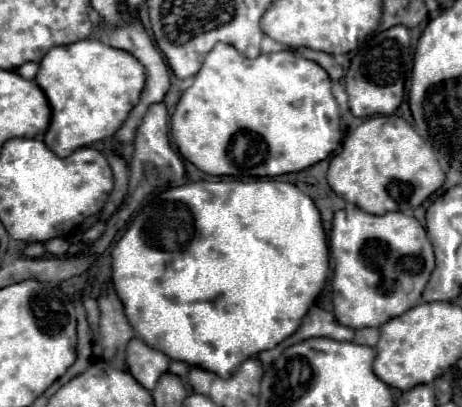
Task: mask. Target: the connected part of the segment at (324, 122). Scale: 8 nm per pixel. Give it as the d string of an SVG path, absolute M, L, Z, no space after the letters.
M217 43L205 57L193 85L181 95L171 115L171 133L179 153L209 175L277 177L303 171L329 157L341 143L339 105L331 93L331 79L323 67L283 49L257 59L243 57L235 47Z

